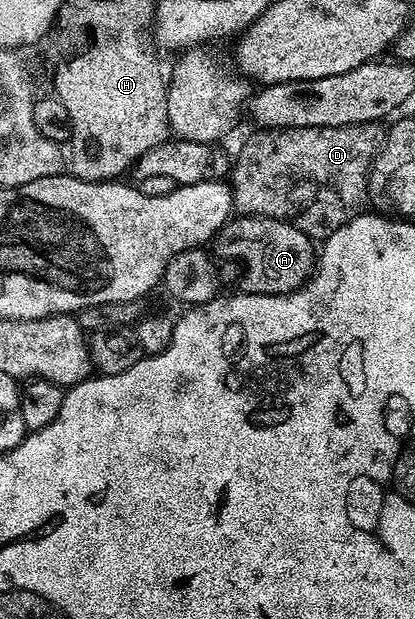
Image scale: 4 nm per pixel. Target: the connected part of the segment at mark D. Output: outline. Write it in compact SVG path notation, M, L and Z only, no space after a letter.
M357 123L354 127L287 127L276 133L257 133L245 143L241 156L236 156L231 167L231 186L233 188L233 206L241 215L266 215L268 219L284 219L312 237L314 240L324 240L326 235L339 229L347 221L351 221L356 215L362 214L369 203L369 169L373 165L373 157L377 154L382 142L383 131L377 123Z

